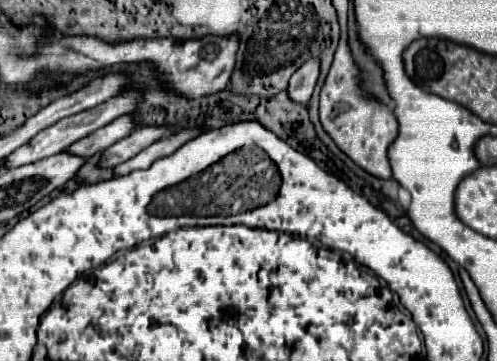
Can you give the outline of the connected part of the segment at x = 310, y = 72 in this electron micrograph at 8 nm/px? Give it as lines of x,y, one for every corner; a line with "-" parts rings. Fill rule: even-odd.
312,58
308,60
302,68
298,68
292,78
290,78
290,86
288,86
288,98
292,102
298,102
302,106
308,104
312,92
314,92
314,86
316,86
316,80
318,80
318,62

